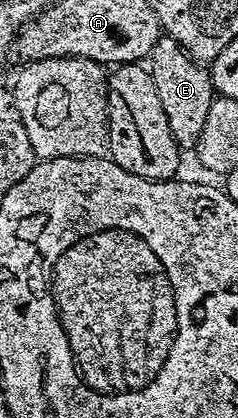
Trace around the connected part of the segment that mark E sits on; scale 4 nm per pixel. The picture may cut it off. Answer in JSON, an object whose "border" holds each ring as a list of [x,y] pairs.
{"border":[[[159,35],[148,57],[148,71],[154,80],[156,94],[160,94],[160,106],[164,106],[164,118],[168,118],[168,130],[183,149],[193,149],[202,136],[208,120],[208,110],[216,99],[210,73],[199,61],[182,49],[176,38]]]}

